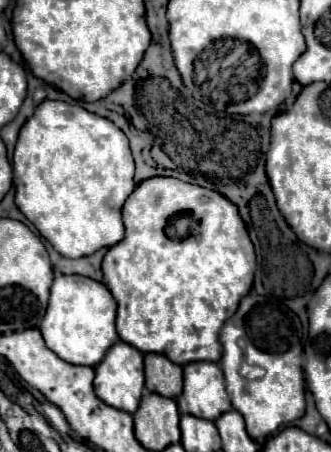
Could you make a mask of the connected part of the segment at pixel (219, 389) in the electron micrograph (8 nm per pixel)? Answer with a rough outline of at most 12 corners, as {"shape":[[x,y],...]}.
{"shape":[[184,365],[181,415],[218,419],[232,405],[220,365]]}

